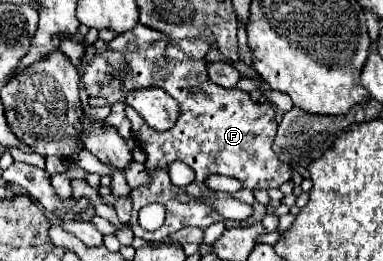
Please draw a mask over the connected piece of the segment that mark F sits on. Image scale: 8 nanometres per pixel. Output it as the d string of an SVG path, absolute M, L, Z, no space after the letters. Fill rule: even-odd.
M136 24L130 32L116 36L110 44L98 40L96 46L86 48L84 52L82 82L90 96L104 96L110 104L114 104L114 102L124 102L128 90L142 86L144 88L160 86L180 104L180 118L176 126L168 132L156 132L142 120L142 116L134 108L126 106L126 116L132 122L132 136L148 156L146 170L150 174L148 186L140 186L132 190L134 212L130 218L130 226L134 236L138 238L162 242L184 226L208 228L212 222L220 222L220 220L228 226L240 224L238 220L224 220L214 208L210 208L204 202L190 202L190 204L174 202L172 196L180 190L186 190L188 194L208 194L216 198L236 198L242 202L250 202L250 194L254 188L264 188L264 190L280 188L284 182L292 178L290 166L280 162L272 150L272 142L278 128L272 104L270 102L256 104L250 100L248 92L242 92L238 88L226 90L210 82L204 60L204 54L210 50L210 46L212 46L210 40L194 40L194 42L184 40L182 44L178 44L168 36L162 36L162 32L154 32L152 28ZM170 160L182 160L188 166L192 166L192 170L196 172L196 180L184 188L174 186L166 172ZM210 174L236 178L244 184L244 190L236 192L234 196L228 192L214 192L204 184L204 180ZM150 202L162 202L166 206L166 220L154 232L148 232L138 224L138 212Z

